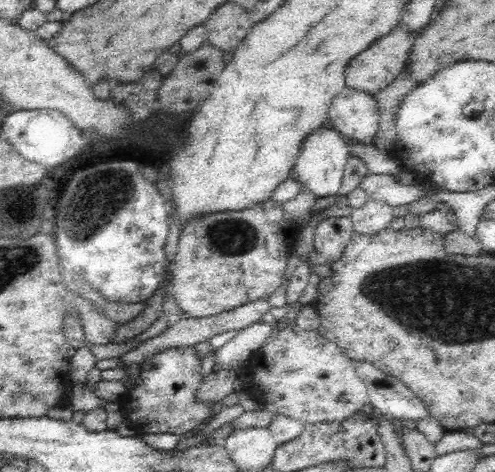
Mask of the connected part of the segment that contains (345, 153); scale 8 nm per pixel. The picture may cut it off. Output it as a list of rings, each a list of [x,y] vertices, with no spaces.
[[[320,127],[313,130],[302,141],[293,170],[296,172],[296,178],[300,180],[302,186],[308,188],[310,193],[314,193],[316,197],[334,196],[341,190],[343,172],[348,158],[350,158],[349,147],[342,135],[334,128]]]

